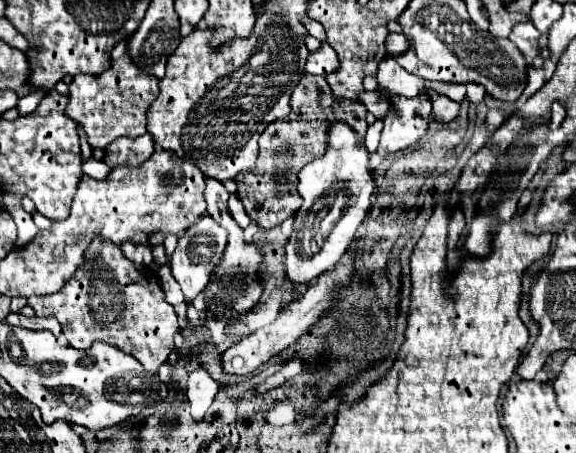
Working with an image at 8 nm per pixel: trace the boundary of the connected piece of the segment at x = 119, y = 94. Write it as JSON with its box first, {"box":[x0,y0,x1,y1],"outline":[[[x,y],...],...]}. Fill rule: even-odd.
{"box":[64,40,158,150],"outline":[[[120,40],[112,52],[112,66],[100,76],[78,74],[68,86],[68,108],[64,114],[72,118],[86,134],[92,148],[106,150],[120,136],[136,138],[146,134],[146,110],[158,96],[158,78],[140,70],[128,58],[128,40]]]}

